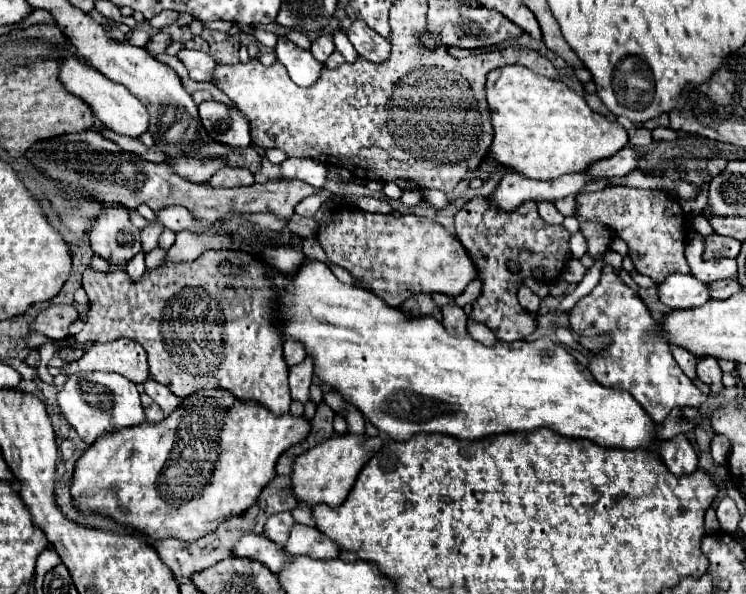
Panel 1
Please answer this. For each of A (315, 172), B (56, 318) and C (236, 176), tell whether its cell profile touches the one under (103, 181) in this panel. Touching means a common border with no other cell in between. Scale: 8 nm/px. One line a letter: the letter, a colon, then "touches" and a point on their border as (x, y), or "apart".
A: touches (300, 180)
B: apart
C: touches (231, 187)

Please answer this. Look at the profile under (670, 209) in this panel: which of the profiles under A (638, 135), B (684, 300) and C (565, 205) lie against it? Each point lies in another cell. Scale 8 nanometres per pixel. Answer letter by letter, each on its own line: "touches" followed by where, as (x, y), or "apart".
A: apart
B: touches (672, 274)
C: touches (575, 205)

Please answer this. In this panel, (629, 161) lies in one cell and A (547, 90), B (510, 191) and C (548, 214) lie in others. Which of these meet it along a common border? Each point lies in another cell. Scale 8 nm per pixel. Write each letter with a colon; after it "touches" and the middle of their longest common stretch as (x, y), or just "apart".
A: touches (606, 158)
B: touches (588, 175)
C: apart

